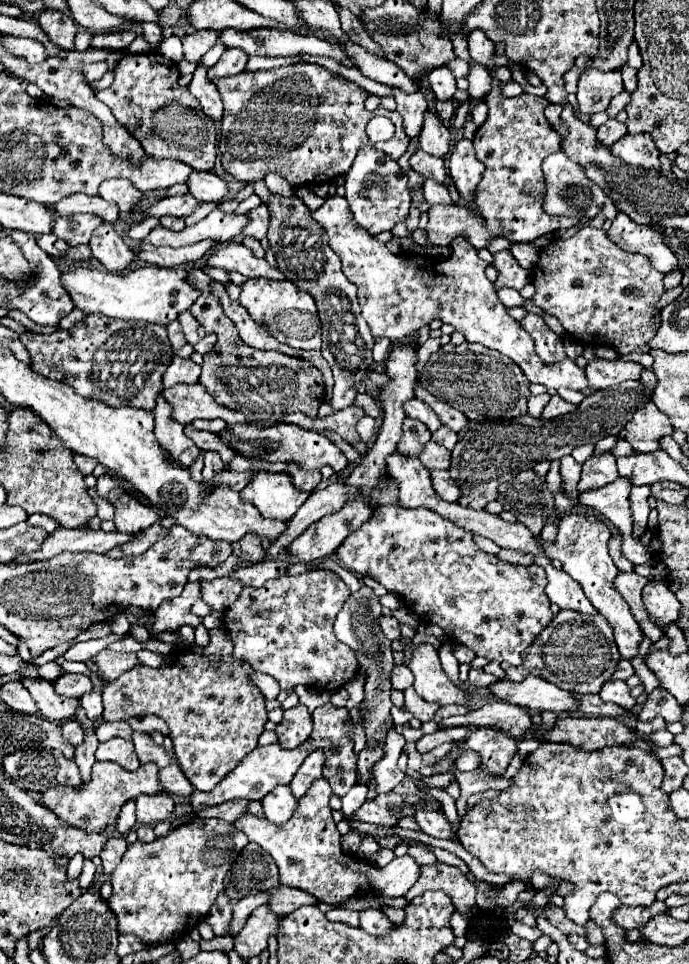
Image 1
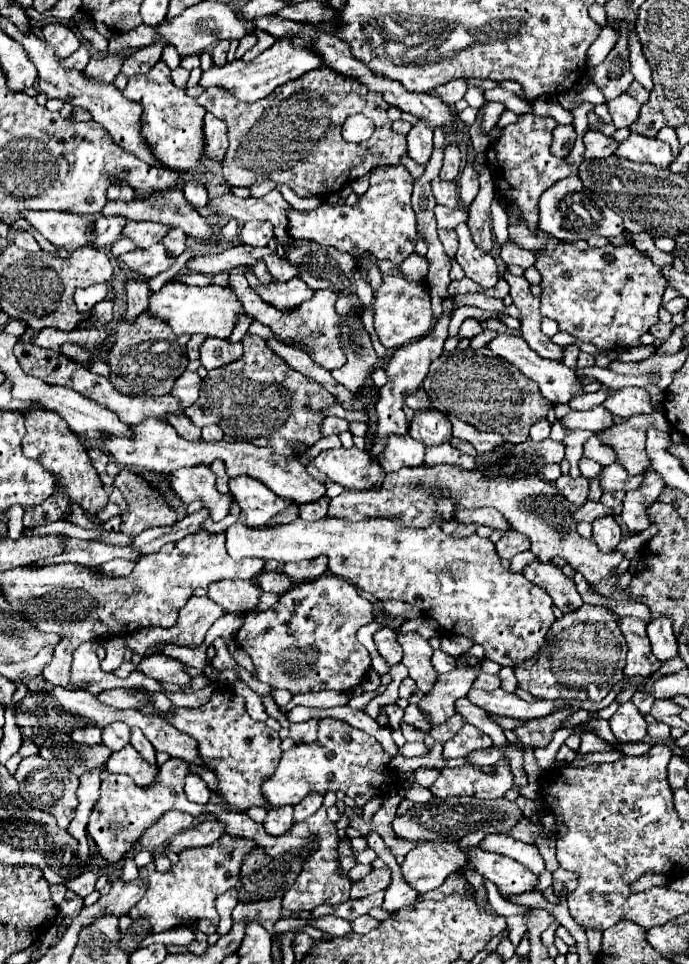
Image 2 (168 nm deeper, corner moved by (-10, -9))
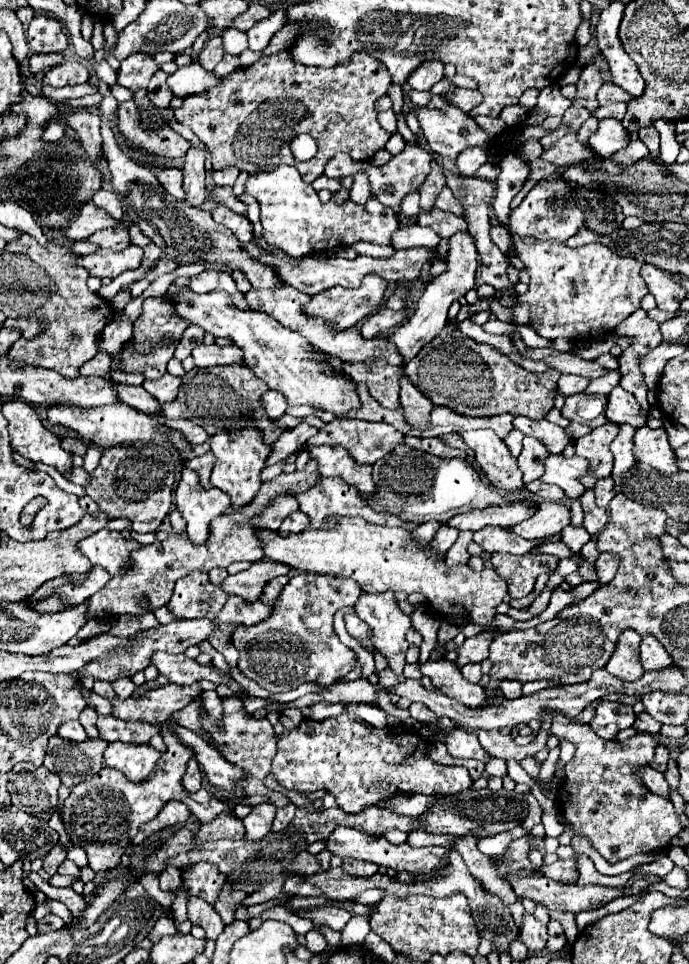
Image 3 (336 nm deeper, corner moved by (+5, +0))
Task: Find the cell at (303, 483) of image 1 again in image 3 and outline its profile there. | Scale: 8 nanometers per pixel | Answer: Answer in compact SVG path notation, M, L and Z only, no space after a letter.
M297 510L297 512L291 512L285 520L283 520L283 524L281 524L281 534L285 536L285 534L291 534L291 532L301 532L301 530L305 530L309 526L309 516L305 514L305 512L301 512L301 510Z

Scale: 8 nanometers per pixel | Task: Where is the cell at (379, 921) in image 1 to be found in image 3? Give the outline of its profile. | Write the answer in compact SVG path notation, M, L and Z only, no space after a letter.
M323 906L323 908L313 908L313 910L299 910L299 916L313 920L315 926L325 924L333 930L343 930L353 914L349 910L343 910L337 906Z

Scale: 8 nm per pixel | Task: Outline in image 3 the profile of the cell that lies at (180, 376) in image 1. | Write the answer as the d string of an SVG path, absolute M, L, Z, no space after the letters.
M167 372L165 376L157 378L157 380L145 380L145 382L143 382L143 388L145 388L153 398L157 398L161 404L175 400L179 386L181 386L181 378L169 374L169 372Z

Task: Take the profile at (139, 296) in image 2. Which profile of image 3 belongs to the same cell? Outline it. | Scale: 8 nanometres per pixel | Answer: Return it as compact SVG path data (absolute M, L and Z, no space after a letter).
M125 314L115 316L113 324L105 326L101 350L111 354L113 358L117 358L119 352L121 352L121 346L131 338L131 328L133 328L133 324L131 324L129 316L125 316Z

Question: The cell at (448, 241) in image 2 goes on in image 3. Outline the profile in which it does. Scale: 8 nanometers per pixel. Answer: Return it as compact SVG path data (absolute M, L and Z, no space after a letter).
M413 226L413 228L399 228L393 234L393 246L399 248L413 248L413 246L423 246L423 248L435 248L439 244L437 232L431 232L431 228L425 226Z

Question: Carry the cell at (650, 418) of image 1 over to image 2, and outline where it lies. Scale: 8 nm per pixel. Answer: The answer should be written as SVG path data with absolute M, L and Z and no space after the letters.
M654 411L652 415L634 415L624 423L612 425L600 435L600 441L616 453L616 461L624 465L628 475L640 475L644 469L650 467L648 457L644 453L646 443L646 429L648 425L656 425L656 429L670 431L670 425L664 413Z

